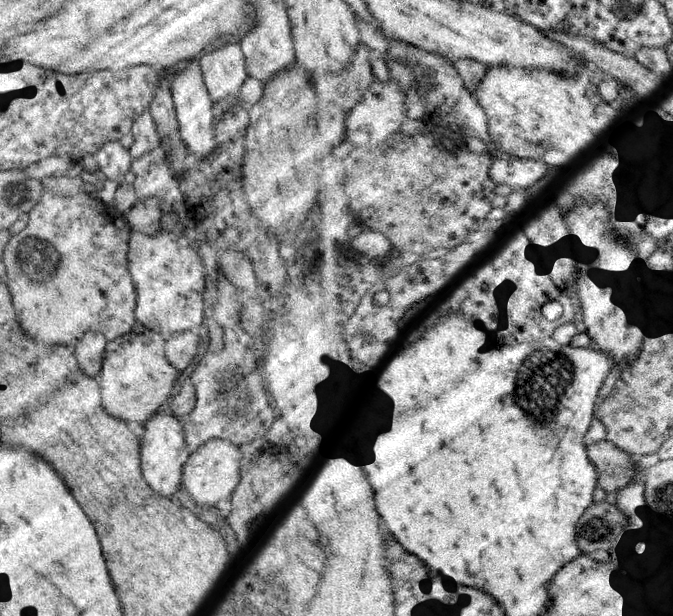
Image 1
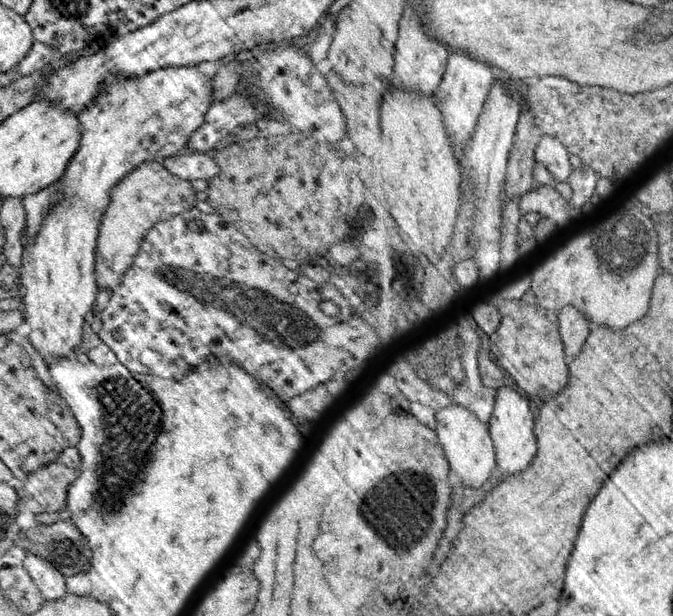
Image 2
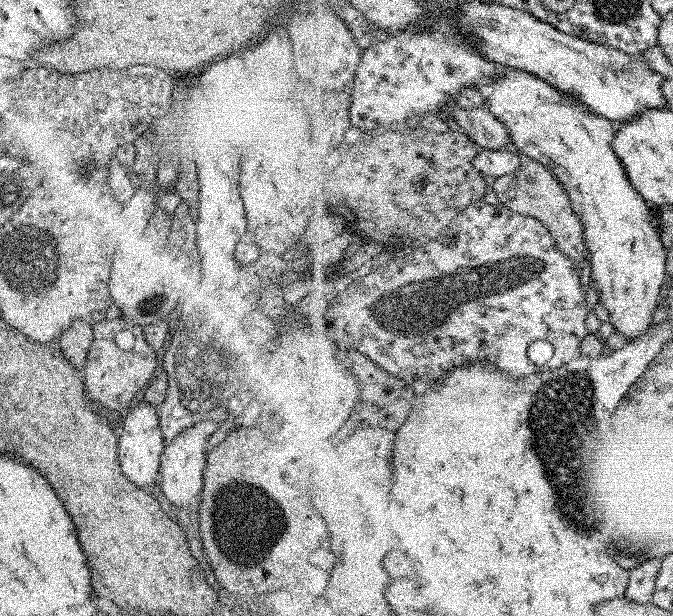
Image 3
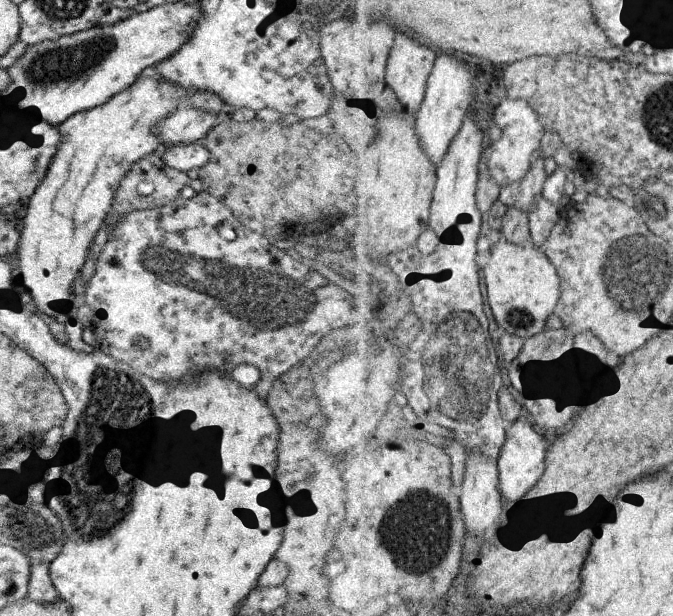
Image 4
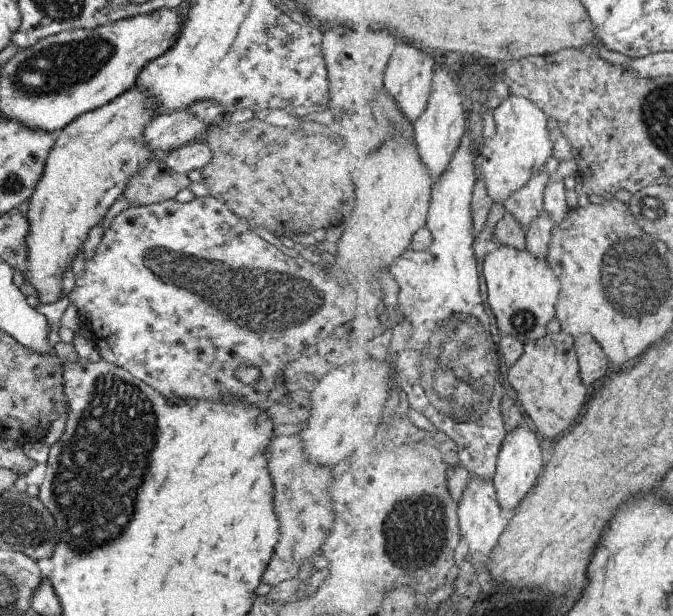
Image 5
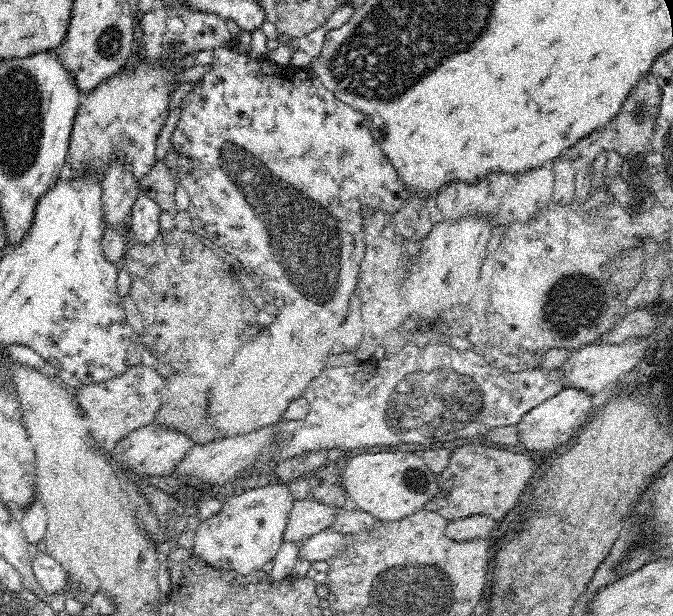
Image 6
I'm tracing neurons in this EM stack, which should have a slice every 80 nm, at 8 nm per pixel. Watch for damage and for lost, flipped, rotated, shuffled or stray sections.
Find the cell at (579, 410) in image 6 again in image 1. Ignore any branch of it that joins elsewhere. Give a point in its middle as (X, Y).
(162, 452)

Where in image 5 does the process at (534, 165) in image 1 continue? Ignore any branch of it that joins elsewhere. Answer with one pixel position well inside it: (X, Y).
(193, 156)

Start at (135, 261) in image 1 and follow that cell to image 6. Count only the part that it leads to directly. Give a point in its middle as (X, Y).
(392, 486)

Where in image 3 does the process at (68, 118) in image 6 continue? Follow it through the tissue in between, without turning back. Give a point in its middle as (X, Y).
(616, 86)

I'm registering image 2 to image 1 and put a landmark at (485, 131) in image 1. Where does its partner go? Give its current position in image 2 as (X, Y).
(215, 127)

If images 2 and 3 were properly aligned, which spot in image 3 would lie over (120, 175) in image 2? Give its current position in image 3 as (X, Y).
(567, 174)

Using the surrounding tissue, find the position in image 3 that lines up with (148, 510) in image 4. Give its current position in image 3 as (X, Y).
(531, 518)

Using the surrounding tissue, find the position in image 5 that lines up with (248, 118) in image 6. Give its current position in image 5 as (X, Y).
(128, 289)

